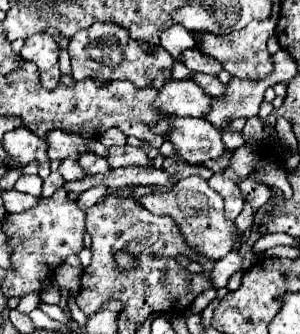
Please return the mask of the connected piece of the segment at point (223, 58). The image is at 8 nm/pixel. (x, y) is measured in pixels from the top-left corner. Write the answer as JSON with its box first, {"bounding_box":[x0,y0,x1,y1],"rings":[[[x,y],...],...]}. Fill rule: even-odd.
{"bounding_box":[200,18,276,80],"rings":[[[268,18],[268,20],[254,20],[250,22],[246,28],[242,30],[234,30],[230,34],[224,36],[216,36],[216,34],[204,34],[202,38],[202,46],[200,50],[208,56],[214,56],[216,60],[222,62],[224,70],[230,72],[236,78],[248,78],[248,80],[262,80],[266,76],[272,74],[274,64],[272,64],[272,56],[266,50],[266,42],[270,38],[270,34],[276,28],[276,18]]]}

